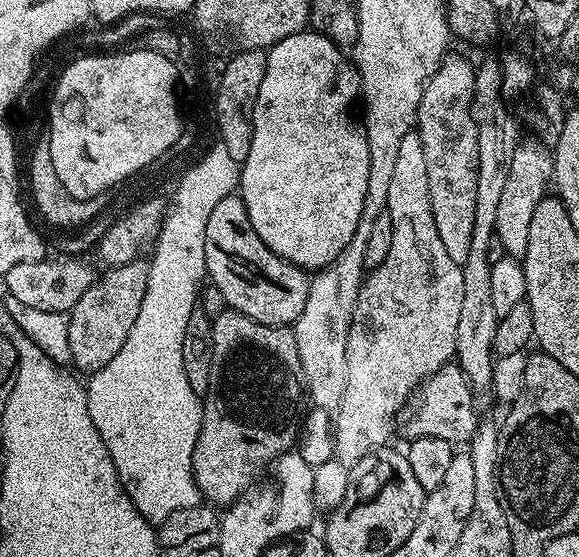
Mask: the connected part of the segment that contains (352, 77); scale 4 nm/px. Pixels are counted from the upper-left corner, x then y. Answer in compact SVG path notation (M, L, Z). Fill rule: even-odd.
M313 29L297 31L292 37L284 37L284 41L277 43L275 47L266 51L266 68L264 69L264 81L260 81L260 93L256 93L254 102L254 128L252 129L252 149L248 149L248 157L240 165L240 194L244 205L248 209L248 217L252 229L280 257L284 257L289 263L295 263L307 273L322 270L352 241L356 233L356 225L360 225L360 217L364 209L364 193L368 193L368 141L366 132L354 120L350 112L350 106L356 103L360 95L358 82L358 68L348 58L347 52L338 47L327 35L319 35Z

